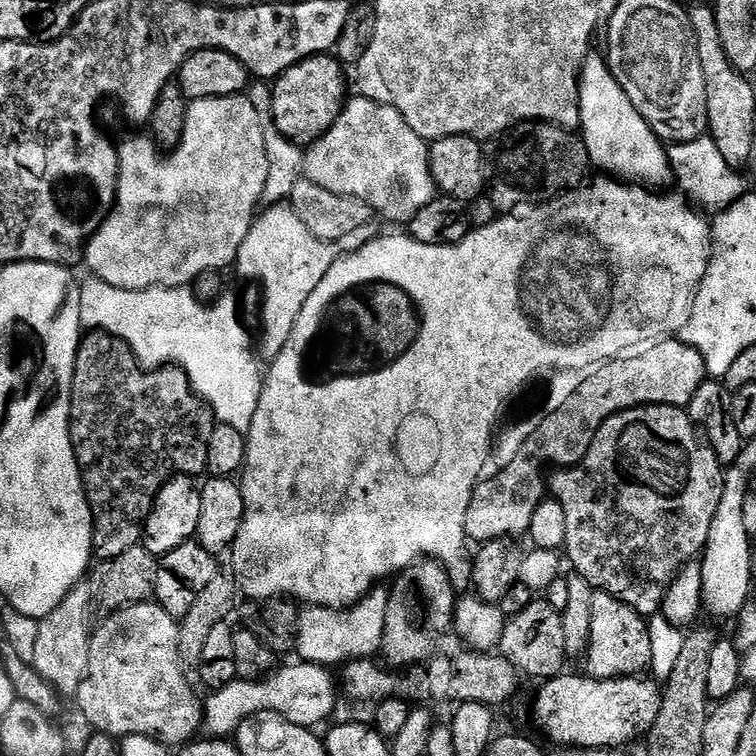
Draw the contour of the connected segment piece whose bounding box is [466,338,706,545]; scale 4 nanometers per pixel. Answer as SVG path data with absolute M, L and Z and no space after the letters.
M669 338L653 343L627 358L609 360L607 364L589 371L584 378L585 380L569 396L565 395L561 399L557 412L552 415L552 420L548 420L548 424L544 424L544 428L527 433L525 440L528 441L521 446L520 453L497 476L489 475L476 485L474 498L470 498L470 510L466 510L466 534L469 541L481 545L491 540L523 537L528 531L534 510L546 499L544 467L547 464L553 464L551 467L556 470L580 464L582 458L586 458L586 450L590 450L590 442L594 442L594 434L598 434L601 426L614 414L631 408L640 408L643 404L669 404L675 408L684 408L690 402L690 398L694 398L698 386L704 384L706 373L702 356L696 350L678 338Z

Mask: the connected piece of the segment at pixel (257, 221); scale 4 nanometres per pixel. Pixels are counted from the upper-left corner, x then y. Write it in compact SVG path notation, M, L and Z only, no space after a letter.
M287 203L276 204L263 212L264 209L253 219L252 228L236 255L234 271L244 280L257 280L264 291L258 352L263 359L265 356L265 361L271 362L278 358L278 354L282 354L282 346L286 346L294 330L294 322L298 322L298 314L302 314L302 306L306 306L306 298L310 298L314 286L322 282L326 270L330 270L330 266L334 266L334 262L343 256L362 250L362 246L376 239L378 229L375 223L358 226L358 230L346 234L346 238L327 244L306 230L302 218L298 218L298 214L294 214Z

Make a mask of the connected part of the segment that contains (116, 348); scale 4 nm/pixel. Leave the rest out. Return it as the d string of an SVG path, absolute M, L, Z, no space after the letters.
M95 330L89 331L87 335L81 339L80 348L76 352L76 365L74 366L74 382L72 383L72 405L70 406L70 438L72 439L72 445L74 446L74 454L78 458L78 466L80 467L80 473L82 474L82 482L84 483L84 493L88 499L88 505L92 511L92 550L97 561L105 561L110 559L116 559L120 554L125 554L126 550L130 550L131 547L139 545L144 539L144 523L146 518L150 514L150 510L154 506L154 498L158 498L158 490L162 490L162 486L166 486L168 480L172 480L175 476L190 476L193 478L199 477L199 472L203 473L208 466L208 447L210 446L210 434L214 434L218 421L215 416L212 415L211 408L205 404L204 399L201 396L196 395L196 391L192 389L192 384L188 381L186 373L181 371L178 366L165 366L163 368L153 368L151 370L145 370L141 364L136 360L136 355L130 350L130 346L126 346L126 342L119 340L117 336L112 336L108 332L97 332Z

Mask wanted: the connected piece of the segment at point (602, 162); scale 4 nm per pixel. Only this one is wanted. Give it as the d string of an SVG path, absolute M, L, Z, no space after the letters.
M589 54L580 68L580 127L578 132L593 165L604 171L601 173L621 182L641 185L649 190L660 190L663 189L663 184L673 183L674 177L671 162L668 161L665 141L654 134L646 118L638 114L634 102L626 98L626 90L622 90L622 86L614 78L614 74L608 68L607 59L603 55Z

